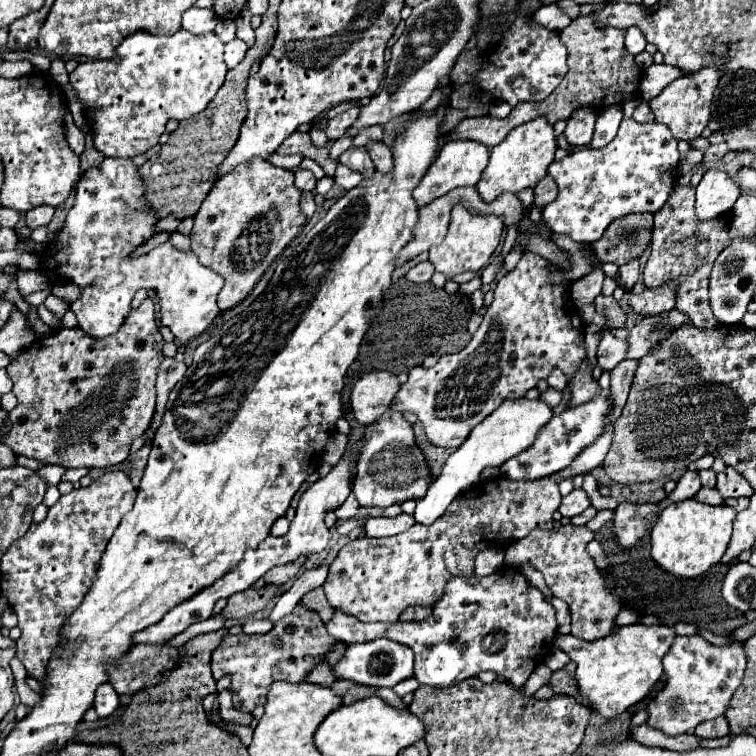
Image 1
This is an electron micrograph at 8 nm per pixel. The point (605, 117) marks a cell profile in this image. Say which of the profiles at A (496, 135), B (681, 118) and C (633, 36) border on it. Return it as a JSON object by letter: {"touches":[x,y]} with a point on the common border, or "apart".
{"A":{"touches":[610,105]},"B":"apart","C":"apart"}

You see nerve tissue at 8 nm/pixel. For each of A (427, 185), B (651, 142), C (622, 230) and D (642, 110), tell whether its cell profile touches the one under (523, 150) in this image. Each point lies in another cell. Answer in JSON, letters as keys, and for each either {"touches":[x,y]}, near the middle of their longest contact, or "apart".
{"A":{"touches":[486,166]},"B":{"touches":[548,166]},"C":"apart","D":"apart"}

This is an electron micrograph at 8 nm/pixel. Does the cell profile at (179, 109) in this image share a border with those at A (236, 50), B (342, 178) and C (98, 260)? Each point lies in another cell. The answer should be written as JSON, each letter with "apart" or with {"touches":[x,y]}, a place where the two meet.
{"A":{"touches":[223,57]},"B":"apart","C":{"touches":[117,157]}}

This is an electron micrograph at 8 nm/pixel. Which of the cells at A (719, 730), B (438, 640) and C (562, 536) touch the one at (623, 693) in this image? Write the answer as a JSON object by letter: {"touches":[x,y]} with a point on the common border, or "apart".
{"A":"apart","B":{"touches":[554,639]},"C":{"touches":[588,640]}}

